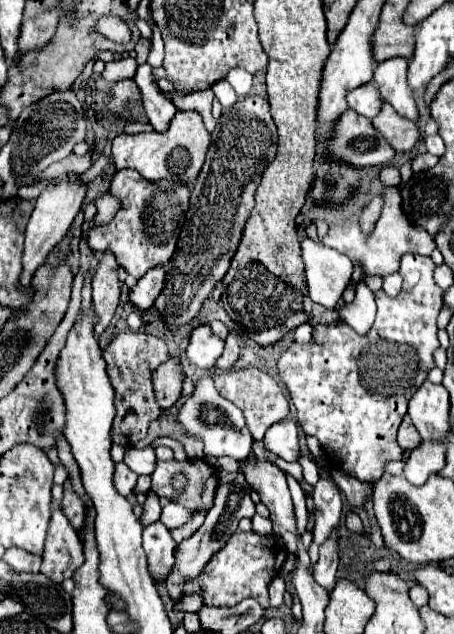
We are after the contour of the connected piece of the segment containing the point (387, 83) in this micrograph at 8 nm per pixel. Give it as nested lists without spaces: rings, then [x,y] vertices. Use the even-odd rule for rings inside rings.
[[[392,58],[376,66],[374,70],[374,82],[380,88],[382,100],[388,102],[400,116],[418,120],[418,108],[412,98],[412,90],[406,80],[408,60],[406,58]]]

